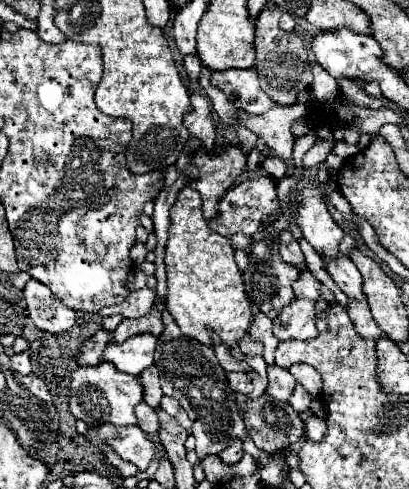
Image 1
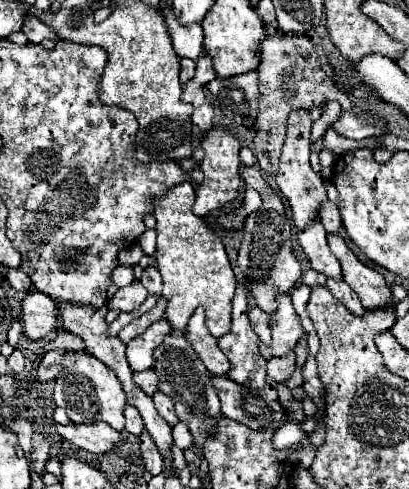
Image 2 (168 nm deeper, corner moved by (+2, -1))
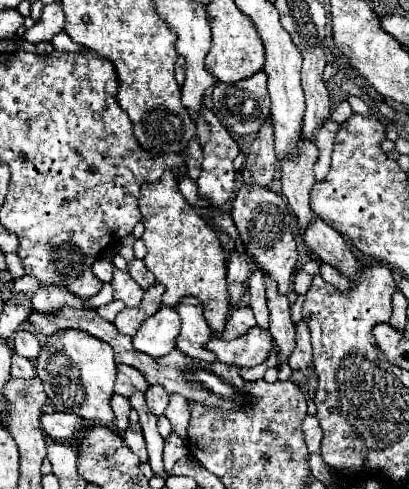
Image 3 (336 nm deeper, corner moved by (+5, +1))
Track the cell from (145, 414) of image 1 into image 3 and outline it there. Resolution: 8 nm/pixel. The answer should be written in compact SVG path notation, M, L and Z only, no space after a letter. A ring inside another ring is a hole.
M114 394L110 406L112 406L114 414L116 414L116 428L118 428L120 432L124 432L126 426L128 426L128 412L130 412L128 398L124 398L124 396L120 396L120 394Z

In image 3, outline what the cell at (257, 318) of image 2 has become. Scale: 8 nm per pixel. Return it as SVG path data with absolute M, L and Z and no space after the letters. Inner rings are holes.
M240 306L240 308L236 308L236 310L228 316L226 330L224 330L222 334L214 334L214 336L230 340L232 336L242 336L242 334L246 334L252 326L256 326L252 308L250 308L250 306Z

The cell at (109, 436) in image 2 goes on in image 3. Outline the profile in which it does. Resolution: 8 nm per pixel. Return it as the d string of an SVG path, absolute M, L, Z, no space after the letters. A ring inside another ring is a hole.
M60 412L42 414L40 422L42 422L42 432L54 440L60 440L60 442L78 438L86 430L84 420L74 414L60 414Z

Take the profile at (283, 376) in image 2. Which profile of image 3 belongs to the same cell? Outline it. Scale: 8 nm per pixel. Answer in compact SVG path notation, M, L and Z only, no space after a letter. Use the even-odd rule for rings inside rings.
M264 274L266 302L270 310L270 334L280 348L280 364L288 360L294 350L294 324L290 318L290 302L286 296L278 294L276 282Z

